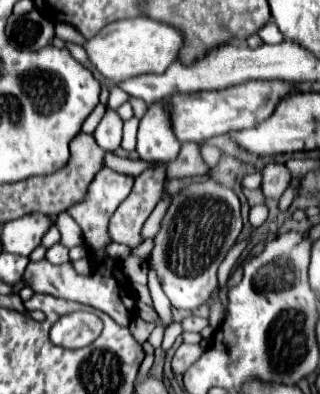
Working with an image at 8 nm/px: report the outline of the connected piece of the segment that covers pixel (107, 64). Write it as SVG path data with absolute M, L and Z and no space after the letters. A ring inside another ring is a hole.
M136 16L128 20L118 20L108 24L100 34L84 44L90 62L102 72L108 82L120 82L124 78L140 76L140 74L164 74L166 68L178 60L180 50L184 46L184 34L160 20L148 16Z

